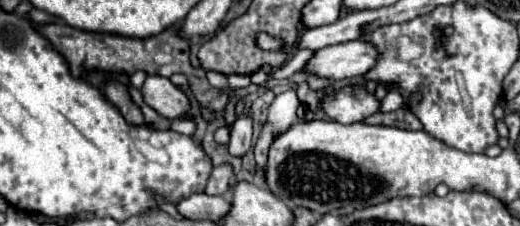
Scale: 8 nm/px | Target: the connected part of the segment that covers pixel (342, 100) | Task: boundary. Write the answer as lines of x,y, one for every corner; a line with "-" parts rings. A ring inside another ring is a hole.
359,83
359,85
345,85
327,99
323,93
319,105
331,121
351,125
377,113
381,101
375,97
375,93
369,93
363,83

